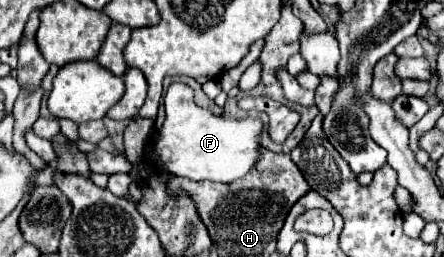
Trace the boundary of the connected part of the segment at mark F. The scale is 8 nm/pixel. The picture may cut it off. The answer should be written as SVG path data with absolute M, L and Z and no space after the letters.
M171 83L163 98L165 123L153 155L159 155L165 169L177 177L191 181L219 181L231 183L249 173L261 155L261 119L225 119L195 105L193 89L183 83Z

